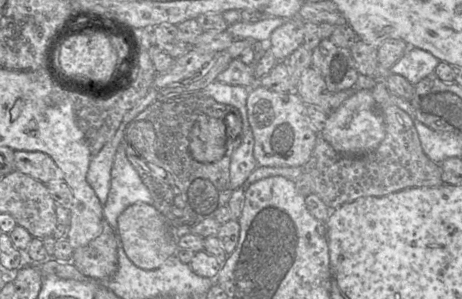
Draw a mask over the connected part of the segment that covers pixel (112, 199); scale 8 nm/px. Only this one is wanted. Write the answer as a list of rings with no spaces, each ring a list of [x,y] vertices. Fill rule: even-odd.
[[[120,143],[111,169],[109,194],[106,203],[103,205],[105,221],[117,232],[119,215],[135,203],[147,203],[153,206],[154,201],[149,189],[129,162],[125,146]]]

